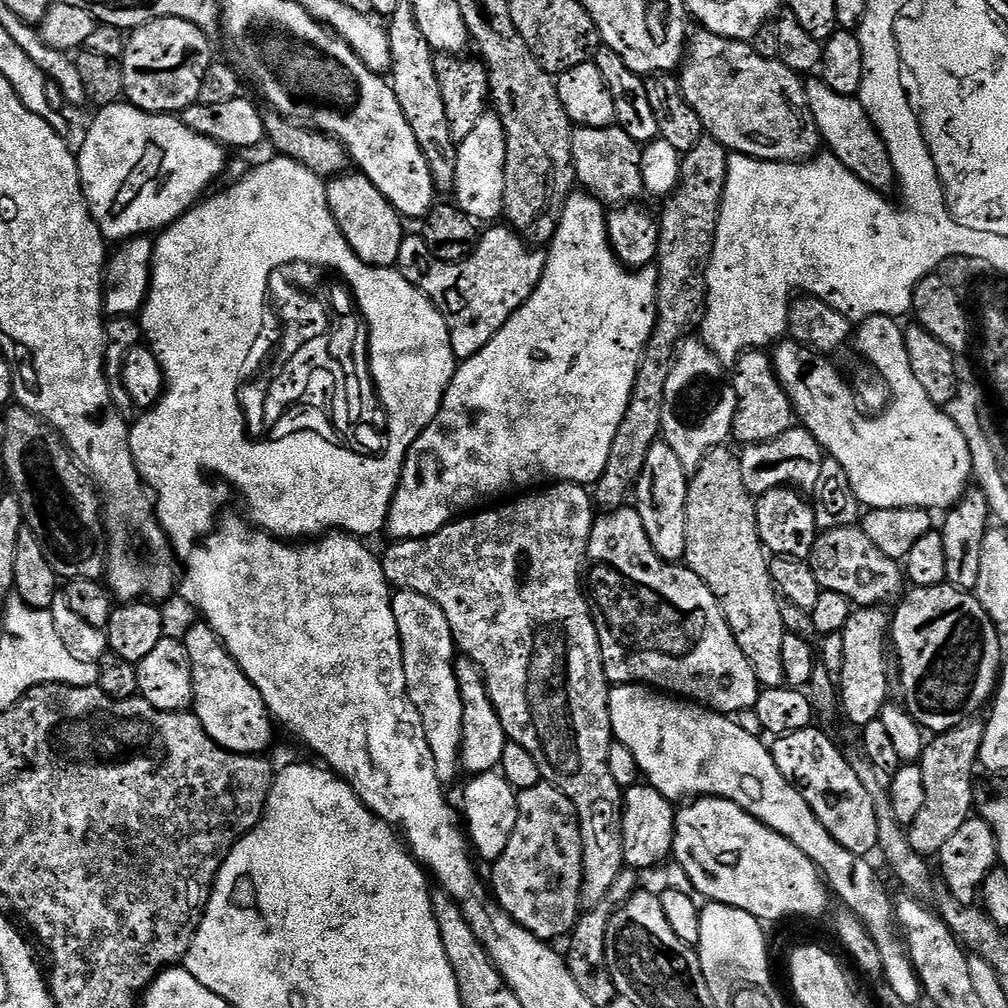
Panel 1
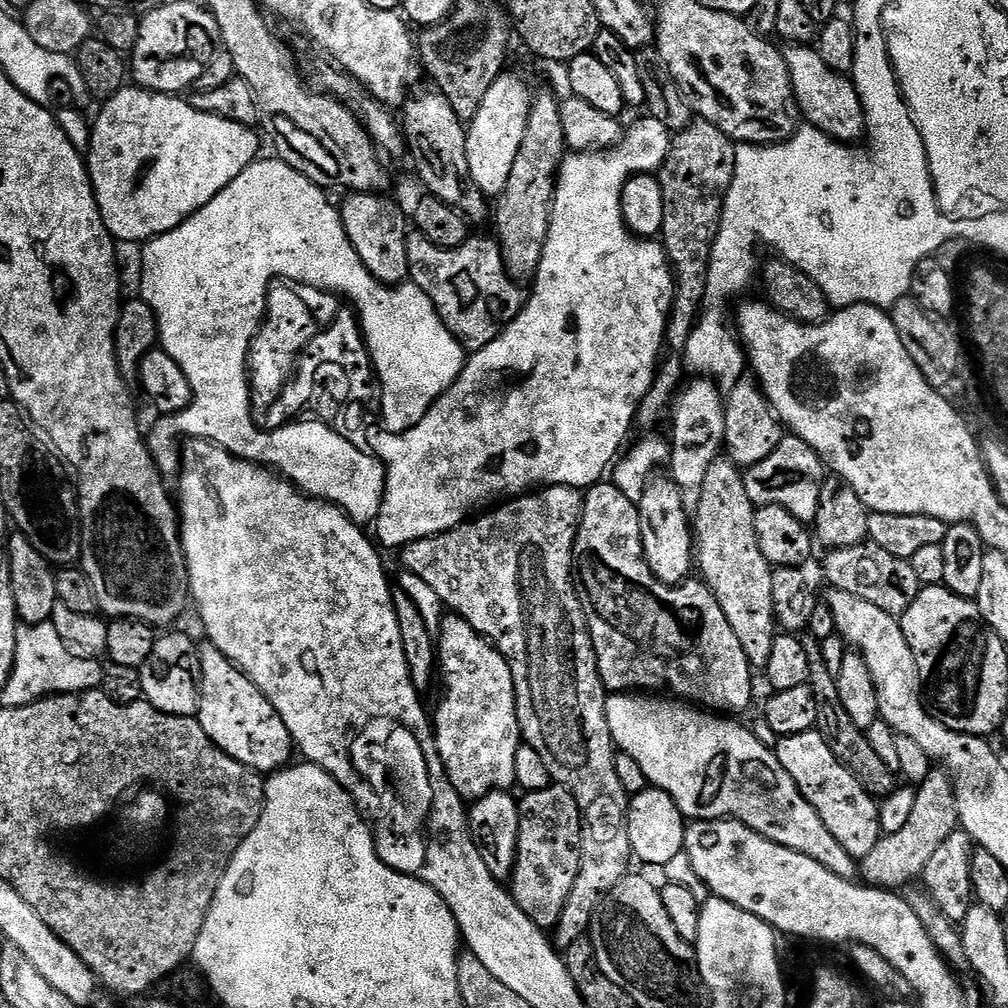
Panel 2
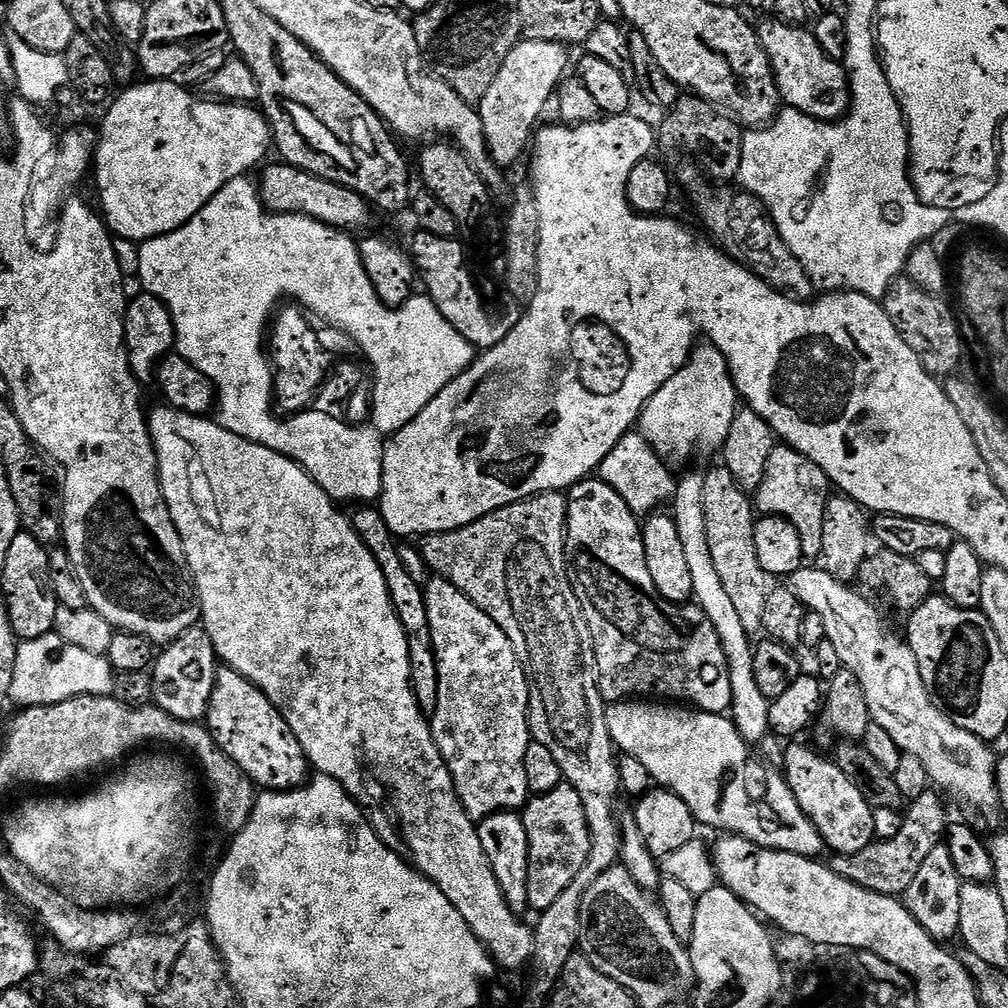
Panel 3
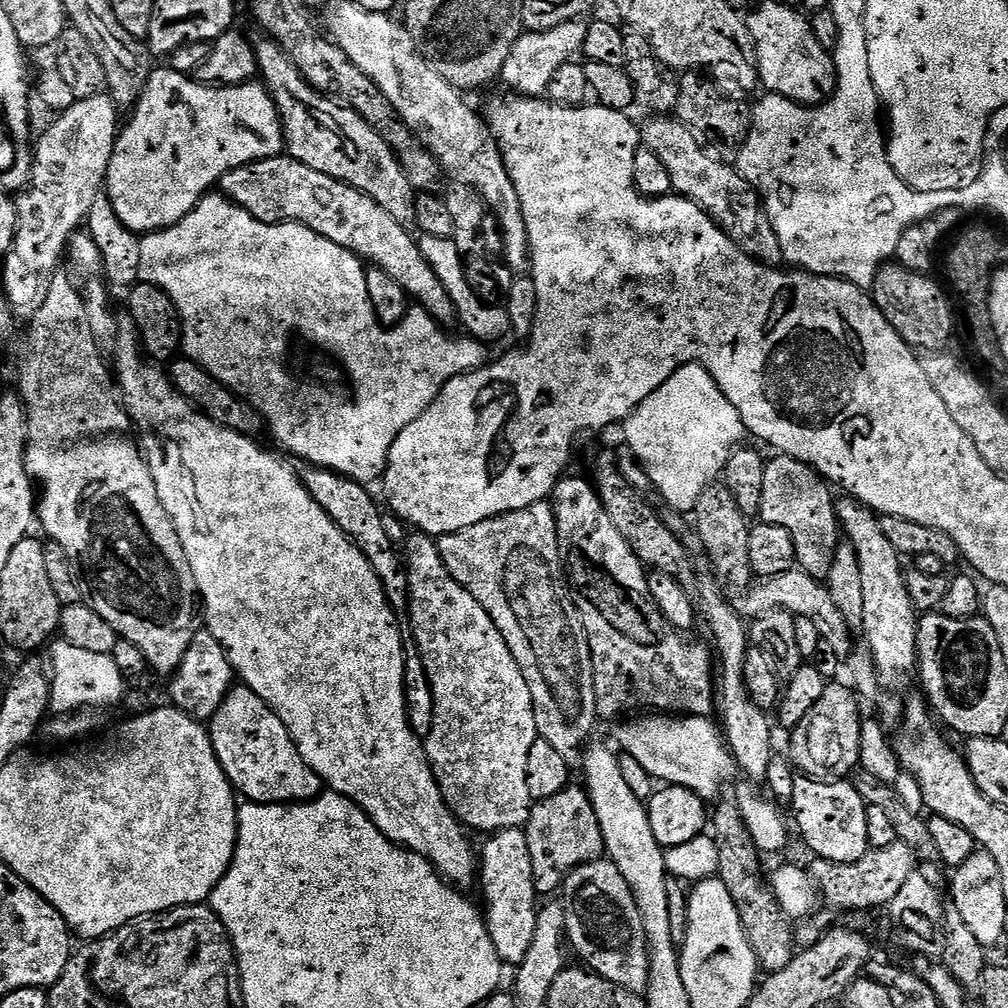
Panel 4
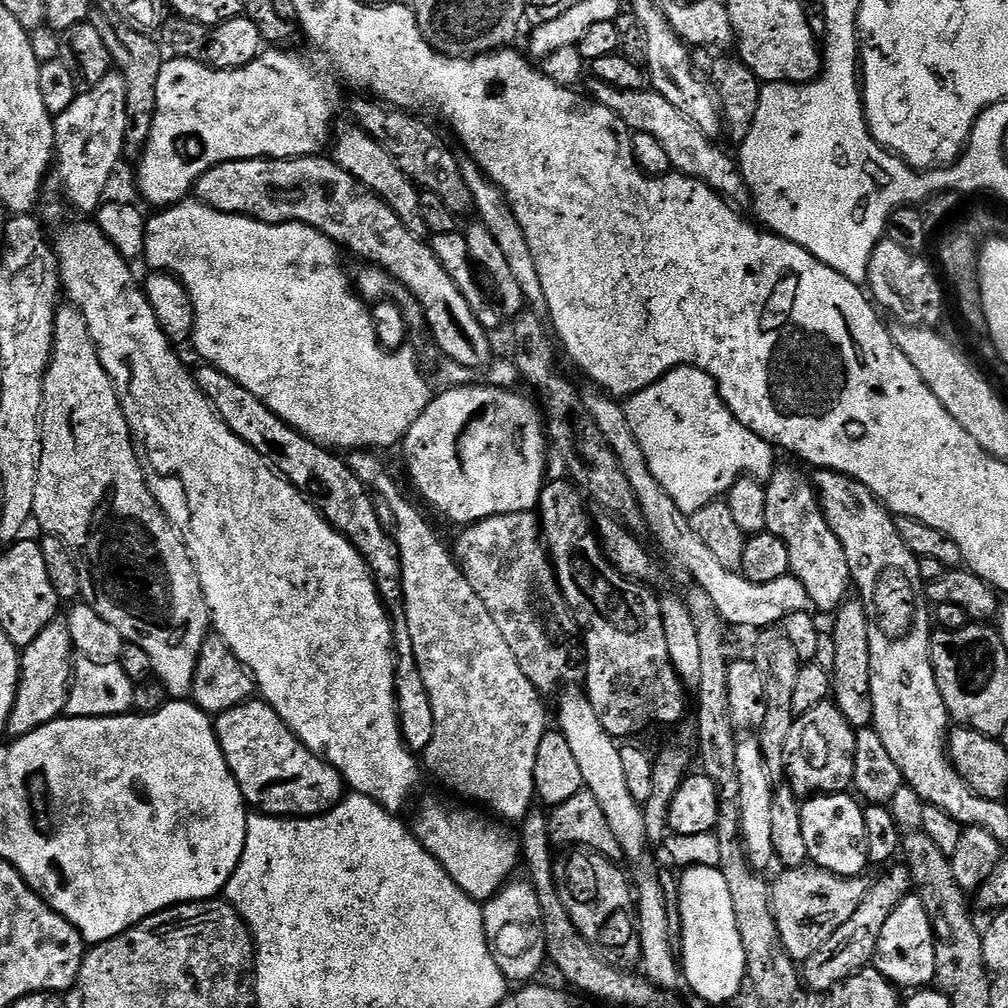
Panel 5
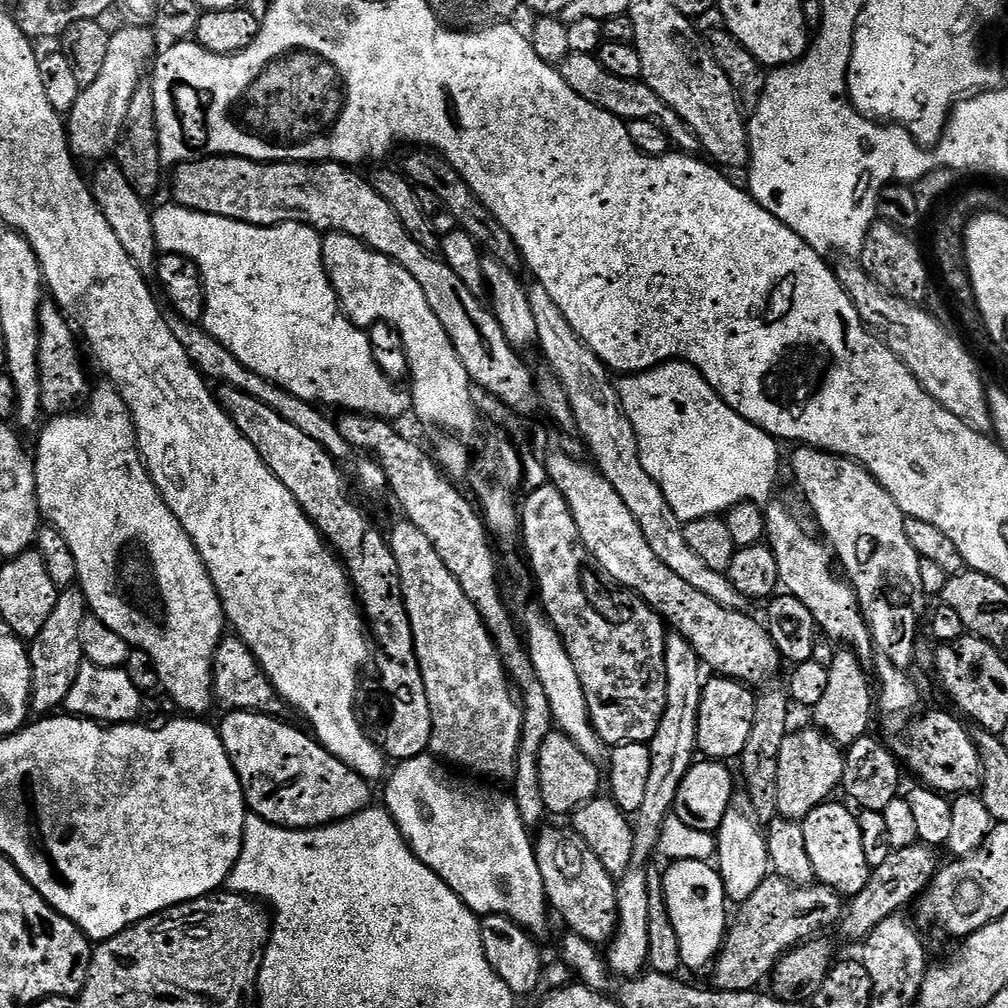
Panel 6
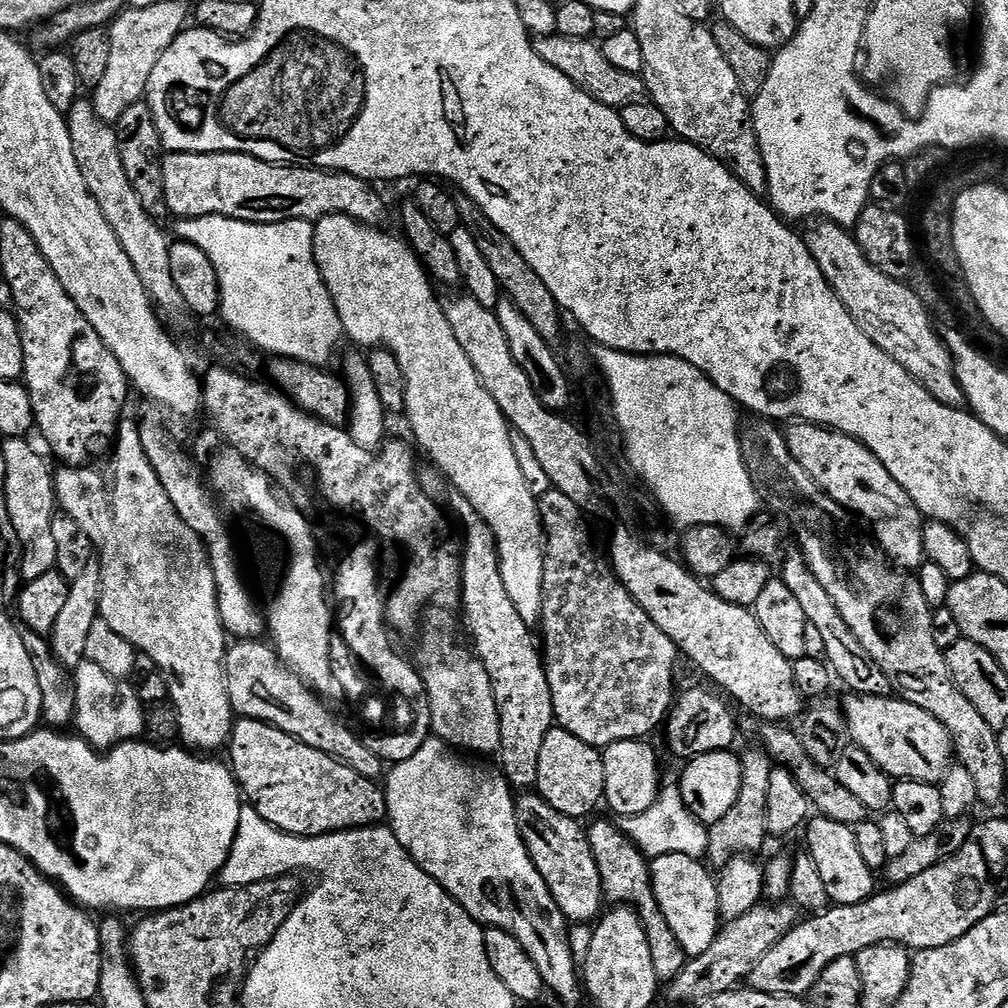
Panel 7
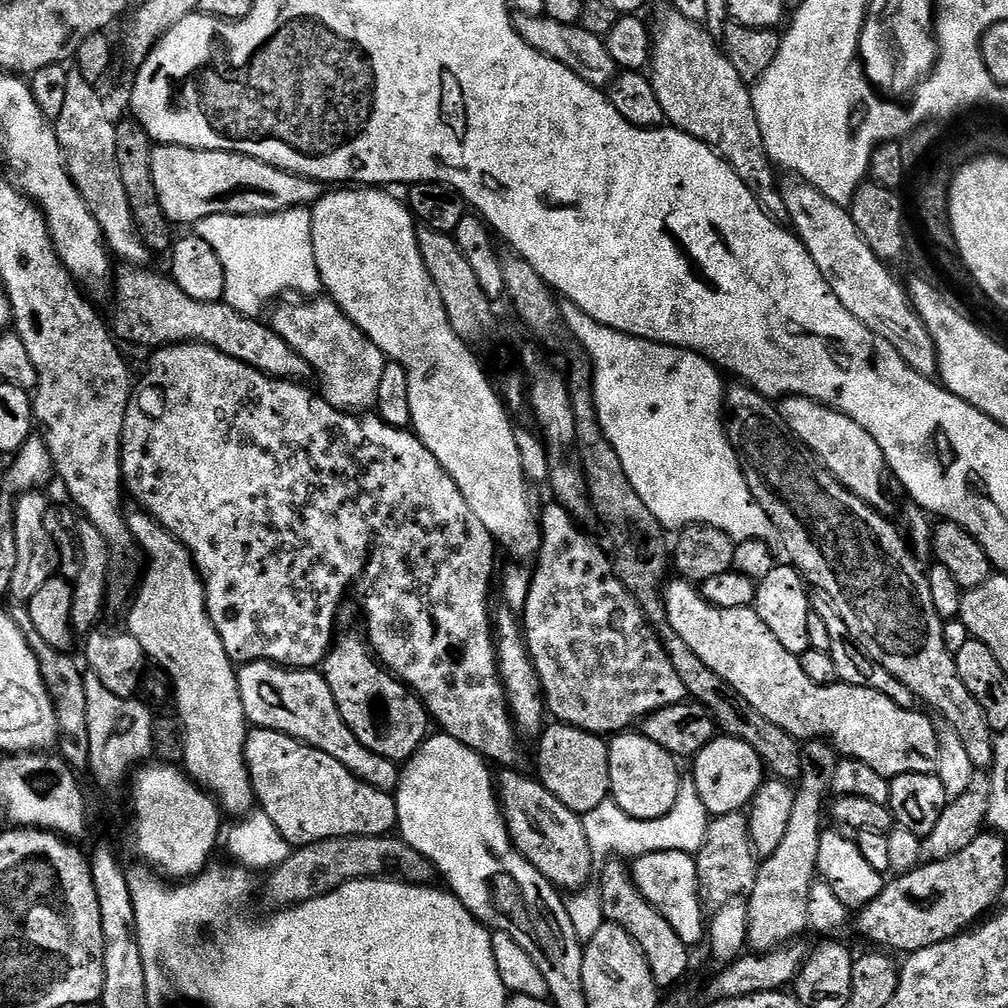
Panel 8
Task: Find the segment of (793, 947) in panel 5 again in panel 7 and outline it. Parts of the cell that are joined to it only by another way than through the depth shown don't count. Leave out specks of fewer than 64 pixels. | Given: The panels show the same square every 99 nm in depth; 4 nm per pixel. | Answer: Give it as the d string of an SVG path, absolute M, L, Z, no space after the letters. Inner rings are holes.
M761 902L742 918L727 921L717 932L714 942L704 953L689 958L682 974L668 985L668 1000L672 1004L691 1004L714 998L718 994L738 989L747 981L750 970L762 962L762 954L778 943L798 922L798 908L792 902Z

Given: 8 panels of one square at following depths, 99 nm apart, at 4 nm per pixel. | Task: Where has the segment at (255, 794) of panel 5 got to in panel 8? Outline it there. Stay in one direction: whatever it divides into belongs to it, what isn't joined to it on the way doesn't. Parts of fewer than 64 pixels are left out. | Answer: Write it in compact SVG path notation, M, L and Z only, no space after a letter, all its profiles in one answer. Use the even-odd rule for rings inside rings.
M253 727L244 753L259 807L290 846L347 836L386 836L397 827L395 795L362 782L322 750L281 732Z

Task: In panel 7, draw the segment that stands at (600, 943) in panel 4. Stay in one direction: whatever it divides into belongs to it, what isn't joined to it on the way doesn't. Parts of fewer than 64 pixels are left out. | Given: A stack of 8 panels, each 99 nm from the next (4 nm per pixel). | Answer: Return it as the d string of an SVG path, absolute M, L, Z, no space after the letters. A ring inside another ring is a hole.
M524 794L517 799L516 817L526 850L558 902L558 910L562 910L570 922L595 921L605 907L606 881L600 877L585 825L580 825L583 823L577 817L554 810L554 806L538 794Z

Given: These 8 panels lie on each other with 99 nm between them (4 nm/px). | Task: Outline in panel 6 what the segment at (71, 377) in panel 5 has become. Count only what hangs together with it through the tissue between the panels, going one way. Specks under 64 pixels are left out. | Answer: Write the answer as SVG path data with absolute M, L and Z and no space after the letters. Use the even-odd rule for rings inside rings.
M103 382L91 391L91 400L85 412L72 412L69 414L56 414L44 429L41 427L40 441L34 448L34 463L36 465L36 497L40 503L41 517L51 527L60 531L62 538L66 538L66 546L70 546L70 554L74 554L76 563L76 575L79 589L84 591L87 607L91 615L97 616L103 624L110 626L114 634L122 634L124 641L133 649L150 654L154 658L154 666L158 666L158 678L160 688L176 704L181 713L191 714L200 718L214 708L214 693L212 691L212 659L216 656L216 648L226 632L226 617L224 607L220 605L220 596L216 587L212 585L212 579L208 573L208 567L202 562L194 542L186 534L186 530L178 522L176 515L170 510L170 506L160 496L156 483L152 481L152 473L144 465L140 450L136 446L136 427L132 421L130 410L126 402L120 396L120 391L111 382Z

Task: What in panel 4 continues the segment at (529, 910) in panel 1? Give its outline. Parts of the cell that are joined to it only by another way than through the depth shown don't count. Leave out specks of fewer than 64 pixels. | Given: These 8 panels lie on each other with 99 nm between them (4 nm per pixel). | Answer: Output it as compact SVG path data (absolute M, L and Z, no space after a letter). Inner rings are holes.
M569 786L558 794L554 794L554 798L535 801L530 818L522 830L526 834L526 842L530 850L530 866L534 870L534 886L537 897L548 898L544 896L550 895L555 888L557 891L558 876L556 880L556 872L567 874L578 865L589 864L591 860L597 859L598 838L602 834L602 826L598 826L598 814L594 814L594 806L583 787Z

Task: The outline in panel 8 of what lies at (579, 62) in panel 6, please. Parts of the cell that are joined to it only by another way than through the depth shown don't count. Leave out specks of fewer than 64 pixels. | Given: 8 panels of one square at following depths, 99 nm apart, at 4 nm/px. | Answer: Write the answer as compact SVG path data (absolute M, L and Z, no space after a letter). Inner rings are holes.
M517 12L512 17L512 24L518 30L522 42L526 42L526 46L546 54L546 58L554 58L554 62L562 62L562 66L578 74L582 82L590 82L590 86L604 90L616 79L618 69L614 58L610 58L605 37L590 34L590 30L580 27L579 24L554 22L554 18L546 15L531 16Z

